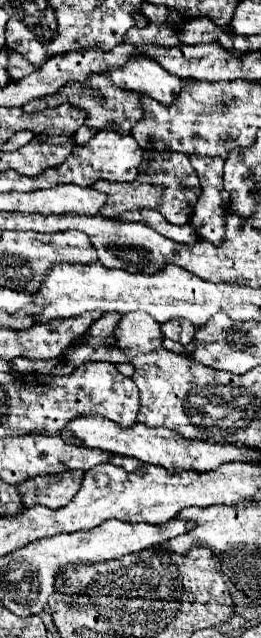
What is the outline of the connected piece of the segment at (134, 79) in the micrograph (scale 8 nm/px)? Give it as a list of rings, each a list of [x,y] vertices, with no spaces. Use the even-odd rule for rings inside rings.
[[[131,59],[125,67],[109,73],[111,81],[127,91],[149,95],[157,103],[169,107],[183,89],[183,79],[161,71],[151,59]]]

